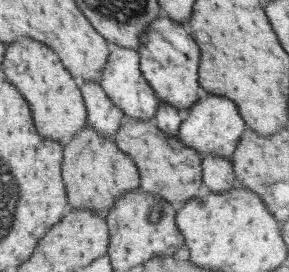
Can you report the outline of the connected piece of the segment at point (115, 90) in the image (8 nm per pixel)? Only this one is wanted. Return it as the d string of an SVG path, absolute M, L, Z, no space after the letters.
M107 42L110 56L102 69L99 83L108 95L108 98L129 118L152 120L158 110L160 100L154 89L146 82L139 67L139 51L124 48L113 42Z

